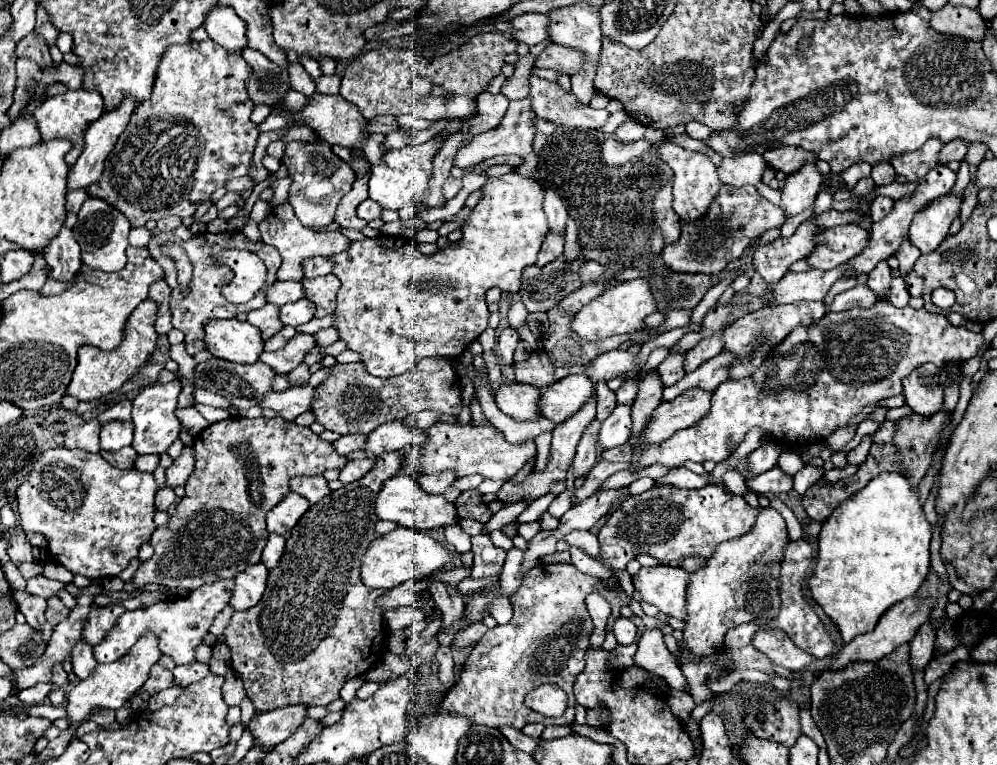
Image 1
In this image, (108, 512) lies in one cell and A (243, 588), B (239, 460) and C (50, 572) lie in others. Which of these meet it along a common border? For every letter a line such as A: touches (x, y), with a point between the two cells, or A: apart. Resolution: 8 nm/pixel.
A: apart
B: touches (152, 533)
C: touches (62, 565)

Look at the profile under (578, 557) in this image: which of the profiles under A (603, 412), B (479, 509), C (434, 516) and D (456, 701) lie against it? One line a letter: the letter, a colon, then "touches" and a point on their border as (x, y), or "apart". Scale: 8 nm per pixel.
A: apart
B: apart
C: apart
D: touches (582, 571)

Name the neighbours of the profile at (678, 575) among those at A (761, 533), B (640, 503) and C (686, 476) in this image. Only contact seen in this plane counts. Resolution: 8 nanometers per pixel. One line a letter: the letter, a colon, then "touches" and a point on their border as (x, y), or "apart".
A: touches (685, 597)
B: touches (668, 563)
C: apart

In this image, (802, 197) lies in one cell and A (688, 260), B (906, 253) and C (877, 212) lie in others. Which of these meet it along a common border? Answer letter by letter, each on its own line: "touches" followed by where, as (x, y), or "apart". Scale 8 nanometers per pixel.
A: touches (783, 211)
B: apart
C: apart

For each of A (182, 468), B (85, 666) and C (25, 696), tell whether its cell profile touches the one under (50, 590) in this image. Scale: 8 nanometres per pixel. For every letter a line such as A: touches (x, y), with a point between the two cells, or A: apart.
A: apart
B: apart
C: apart

